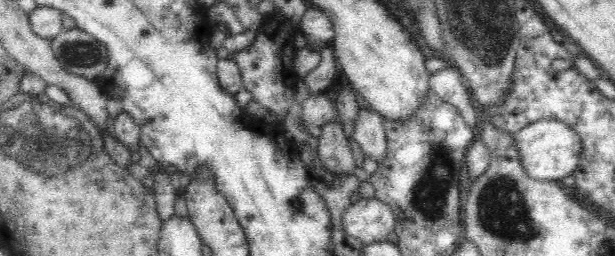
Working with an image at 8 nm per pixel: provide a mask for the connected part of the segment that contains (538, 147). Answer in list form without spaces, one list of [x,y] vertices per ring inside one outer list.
[[[541,119],[528,124],[512,135],[522,156],[524,170],[535,180],[561,182],[566,176],[573,174],[580,165],[580,156],[583,152],[581,137],[564,122]]]

